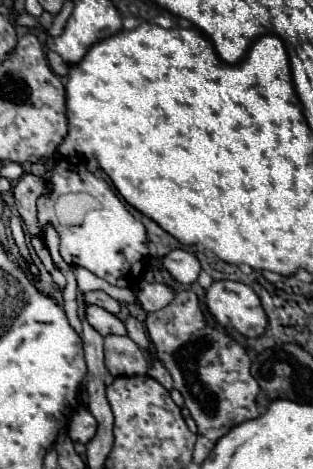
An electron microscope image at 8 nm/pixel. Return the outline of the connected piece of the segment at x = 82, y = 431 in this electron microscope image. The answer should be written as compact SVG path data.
M80 407L68 425L68 435L72 441L78 443L88 443L96 433L96 419L92 417L92 413L86 407Z

